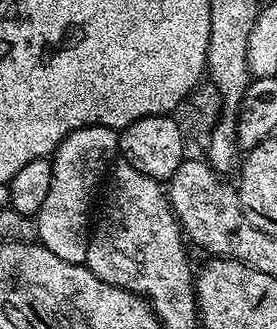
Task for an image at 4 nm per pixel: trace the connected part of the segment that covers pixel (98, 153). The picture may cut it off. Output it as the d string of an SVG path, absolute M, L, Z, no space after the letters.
M90 126L71 131L56 147L50 161L52 169L49 192L34 217L37 240L47 248L49 254L62 261L69 261L70 264L85 264L91 239L92 195L98 183L103 182L118 154L119 132L108 126Z

